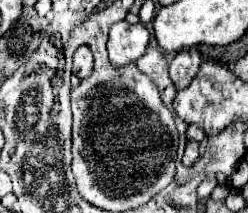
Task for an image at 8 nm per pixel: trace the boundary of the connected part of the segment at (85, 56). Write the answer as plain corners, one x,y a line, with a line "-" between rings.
80,46
80,48
76,50
72,72
74,72
78,78
90,76
90,72
92,72
92,52
90,52
88,46

